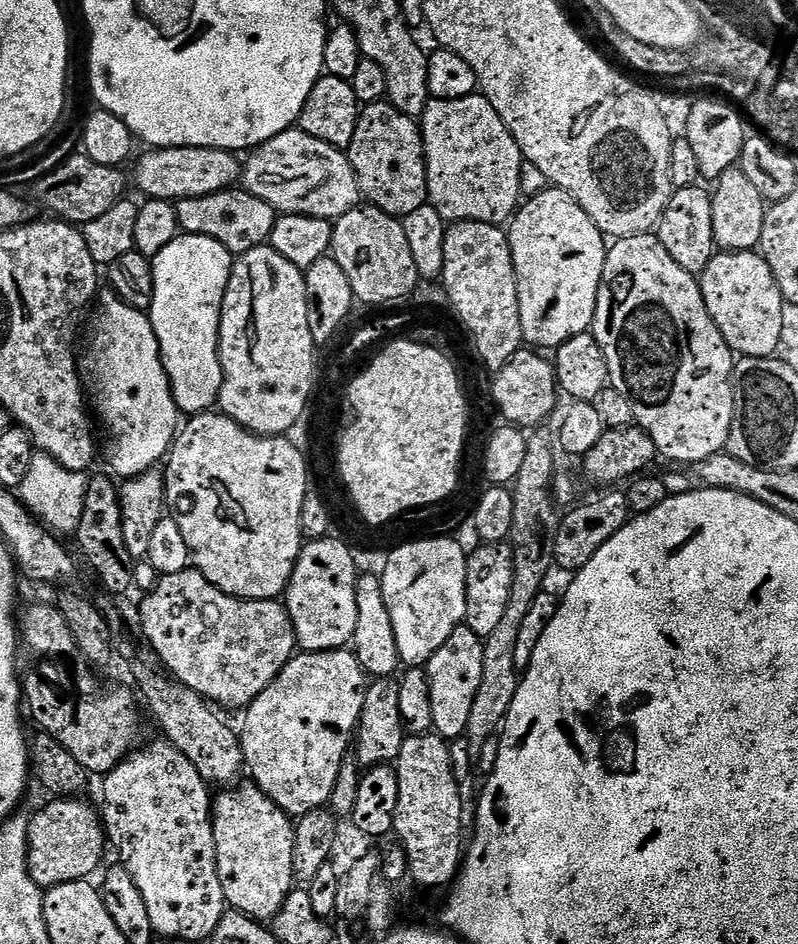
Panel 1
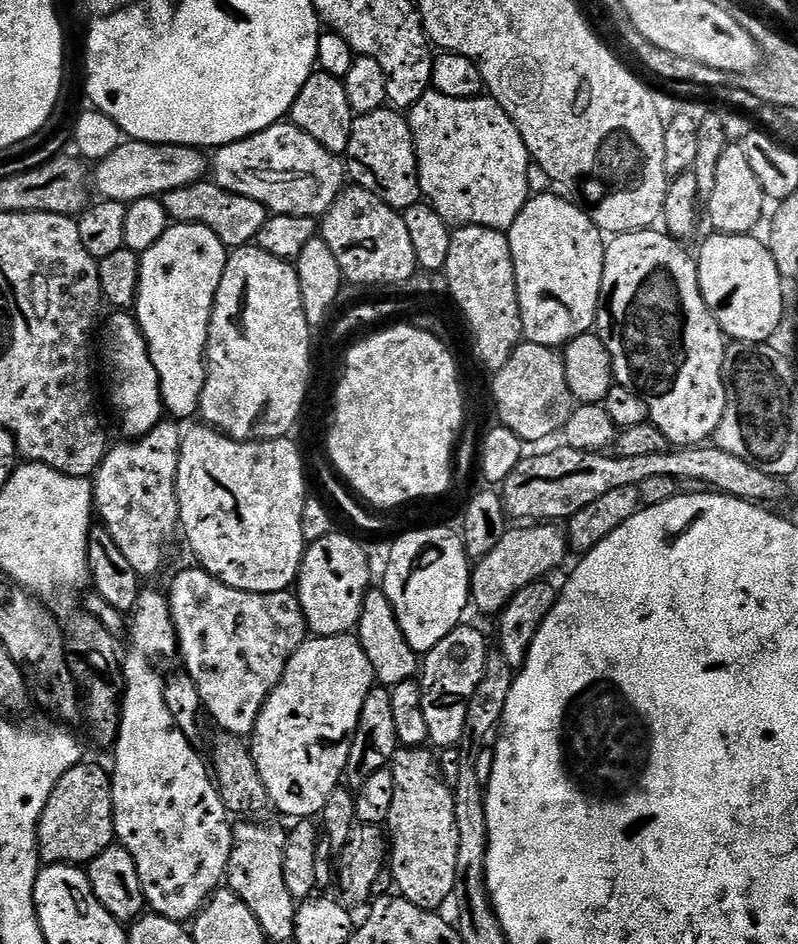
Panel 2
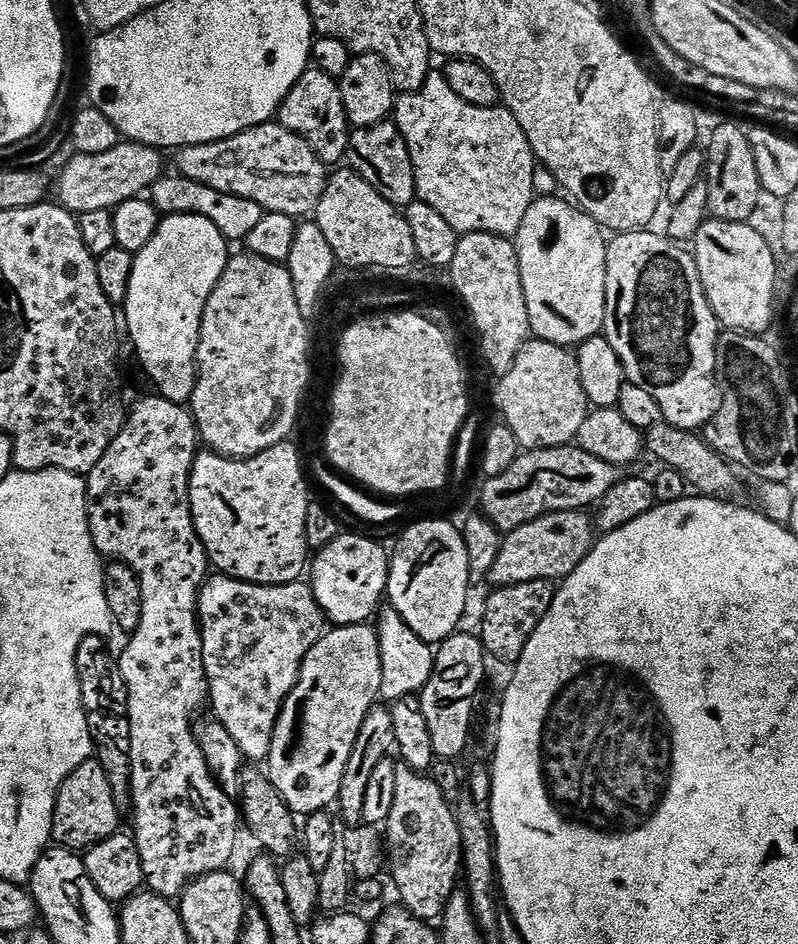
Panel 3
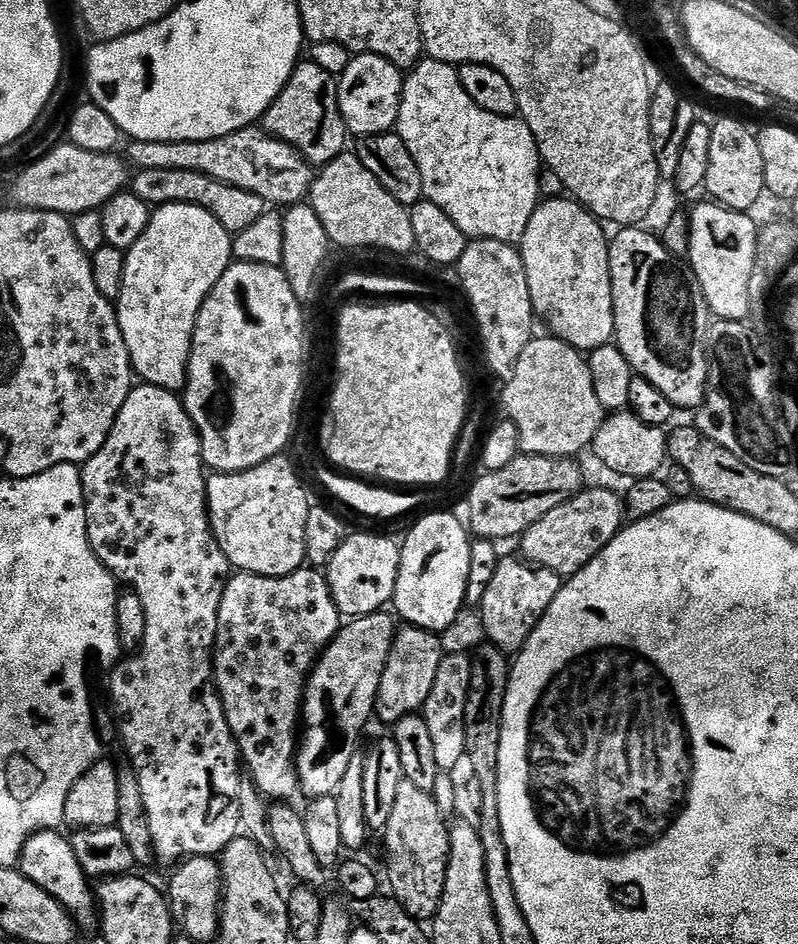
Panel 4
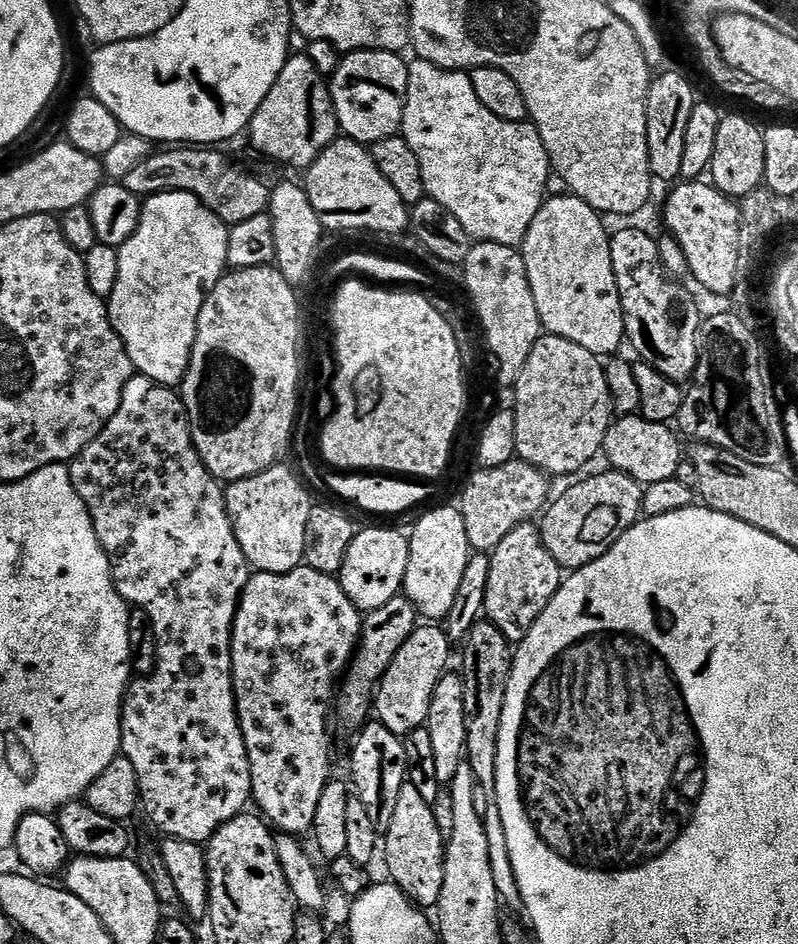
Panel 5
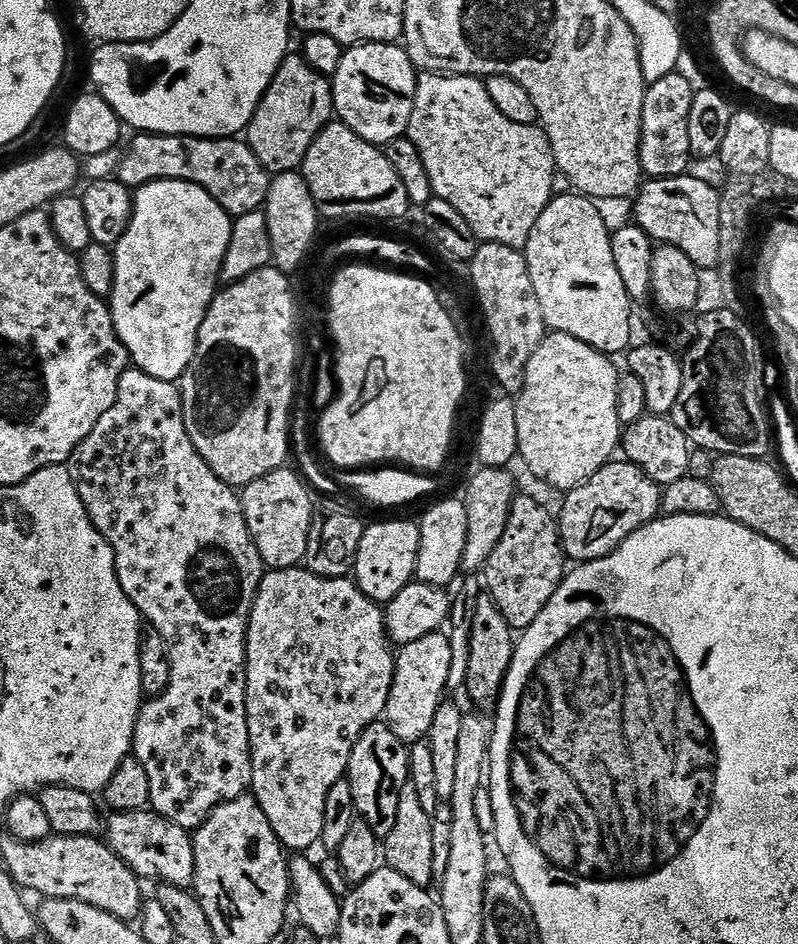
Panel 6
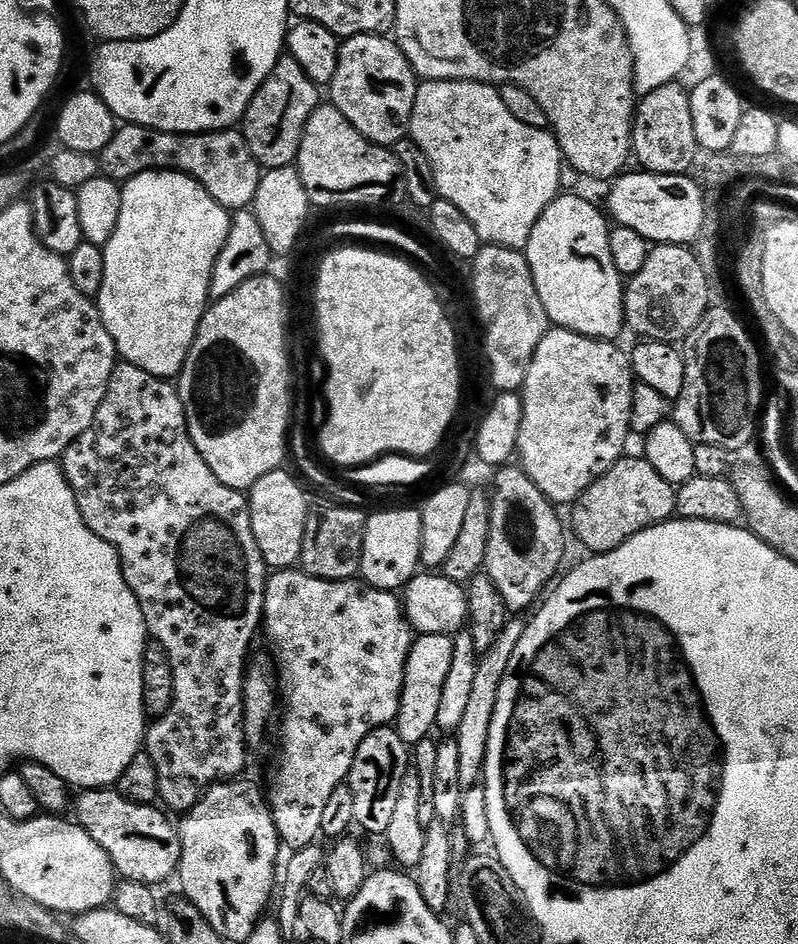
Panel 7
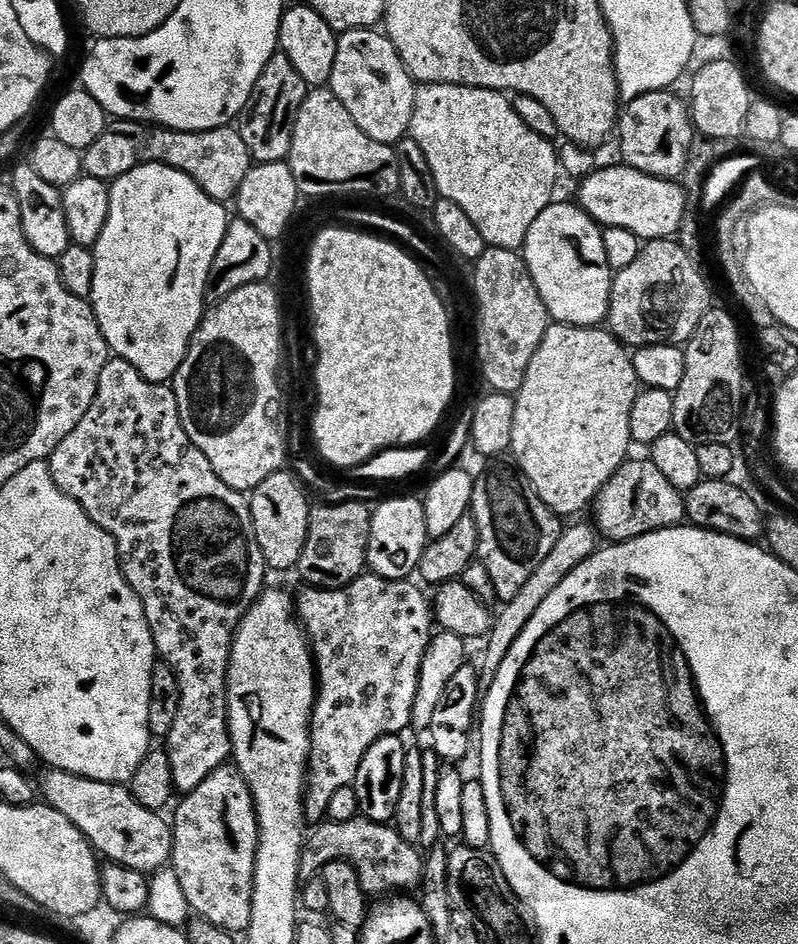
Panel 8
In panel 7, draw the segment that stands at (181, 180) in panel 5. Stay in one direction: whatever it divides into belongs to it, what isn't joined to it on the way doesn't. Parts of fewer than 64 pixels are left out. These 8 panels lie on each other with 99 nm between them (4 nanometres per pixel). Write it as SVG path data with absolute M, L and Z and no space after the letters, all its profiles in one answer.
M125 123L117 127L114 138L98 154L100 170L112 180L123 182L143 172L179 169L194 178L218 202L229 210L244 210L258 192L262 175L243 131L160 132L141 124Z

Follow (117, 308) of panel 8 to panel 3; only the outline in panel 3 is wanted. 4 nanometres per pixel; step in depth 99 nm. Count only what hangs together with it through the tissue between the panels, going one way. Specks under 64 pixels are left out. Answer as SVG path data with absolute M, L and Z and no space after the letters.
M194 214L166 216L161 219L158 230L142 250L135 253L134 270L130 274L130 290L122 306L122 320L126 325L126 336L136 347L136 356L150 379L156 383L155 391L175 404L187 405L196 385L196 351L200 345L200 327L206 310L206 302L218 286L218 278L226 270L230 259L229 241L210 222Z

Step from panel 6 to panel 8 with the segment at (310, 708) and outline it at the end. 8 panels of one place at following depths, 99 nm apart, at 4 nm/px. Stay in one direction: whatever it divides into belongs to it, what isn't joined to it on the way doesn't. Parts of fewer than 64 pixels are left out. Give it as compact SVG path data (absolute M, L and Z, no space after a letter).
M375 574L359 576L344 588L313 588L301 587L300 597L295 597L297 617L308 635L308 643L312 646L312 655L316 661L318 673L318 687L316 689L316 705L312 711L312 758L308 770L308 787L304 793L304 819L309 825L315 826L328 815L330 797L342 786L353 786L358 774L358 766L362 766L362 758L366 758L366 750L374 746L384 736L400 736L404 731L409 731L414 710L414 698L418 694L418 674L422 670L422 658L426 654L428 644L434 635L434 604L423 592L425 589L419 583L412 584L411 579L387 580Z

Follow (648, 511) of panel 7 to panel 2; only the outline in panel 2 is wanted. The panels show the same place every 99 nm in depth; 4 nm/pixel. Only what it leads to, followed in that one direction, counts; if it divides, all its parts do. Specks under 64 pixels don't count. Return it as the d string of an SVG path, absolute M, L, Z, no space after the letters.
M536 522L531 526L512 526L505 531L502 542L481 560L475 561L470 572L470 600L480 612L495 617L526 586L537 583L547 572L552 572L567 556L570 545L567 531L552 522Z

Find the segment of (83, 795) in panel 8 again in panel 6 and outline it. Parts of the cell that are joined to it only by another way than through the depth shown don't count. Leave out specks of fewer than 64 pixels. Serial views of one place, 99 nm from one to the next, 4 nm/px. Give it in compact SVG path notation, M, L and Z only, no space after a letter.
M145 810L143 812L112 812L106 820L106 843L112 851L118 854L131 866L133 872L141 878L160 875L159 879L166 884L185 890L193 887L196 875L194 866L194 846L189 829L174 826L157 812Z

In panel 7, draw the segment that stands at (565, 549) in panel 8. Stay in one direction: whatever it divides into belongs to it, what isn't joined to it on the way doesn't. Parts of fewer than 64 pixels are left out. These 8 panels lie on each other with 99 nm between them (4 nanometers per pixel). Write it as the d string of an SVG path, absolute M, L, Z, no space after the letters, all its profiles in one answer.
M520 618L509 619L498 638L478 659L478 674L474 674L474 683L466 705L466 711L462 714L462 722L458 722L454 733L454 739L458 742L460 785L464 789L472 787L481 779L484 763L486 762L486 750L490 738L490 722L494 722L494 706L498 704L498 686L502 686L502 678L506 678L506 666L510 666L510 658L522 642L525 621Z

